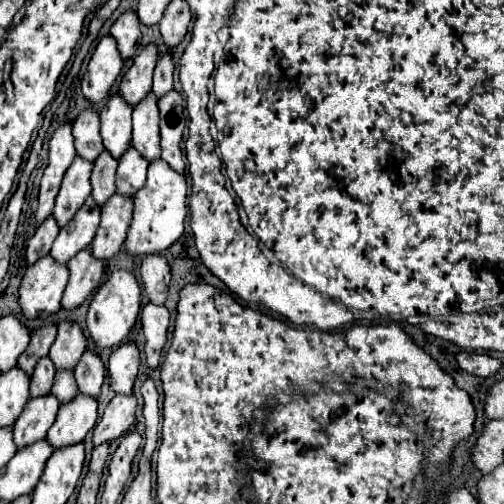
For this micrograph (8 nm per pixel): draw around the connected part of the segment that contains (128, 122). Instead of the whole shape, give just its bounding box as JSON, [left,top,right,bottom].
[100,94,132,158]

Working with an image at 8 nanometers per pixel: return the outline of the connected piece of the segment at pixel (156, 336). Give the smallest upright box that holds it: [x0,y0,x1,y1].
[142,304,170,370]

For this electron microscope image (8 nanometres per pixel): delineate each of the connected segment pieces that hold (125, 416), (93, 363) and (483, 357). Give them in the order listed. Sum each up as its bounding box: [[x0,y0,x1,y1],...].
[[94,394,136,446],[74,348,104,396],[456,352,500,378]]

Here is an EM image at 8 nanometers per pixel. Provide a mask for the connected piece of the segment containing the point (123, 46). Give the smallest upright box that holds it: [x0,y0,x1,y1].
[110,10,140,58]

